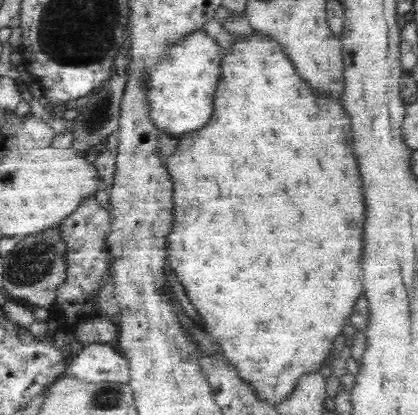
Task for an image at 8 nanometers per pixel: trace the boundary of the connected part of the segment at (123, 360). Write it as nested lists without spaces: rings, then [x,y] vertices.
[[[92,343],[82,346],[76,356],[70,356],[66,374],[85,382],[112,381],[128,384],[129,359],[109,343]]]

